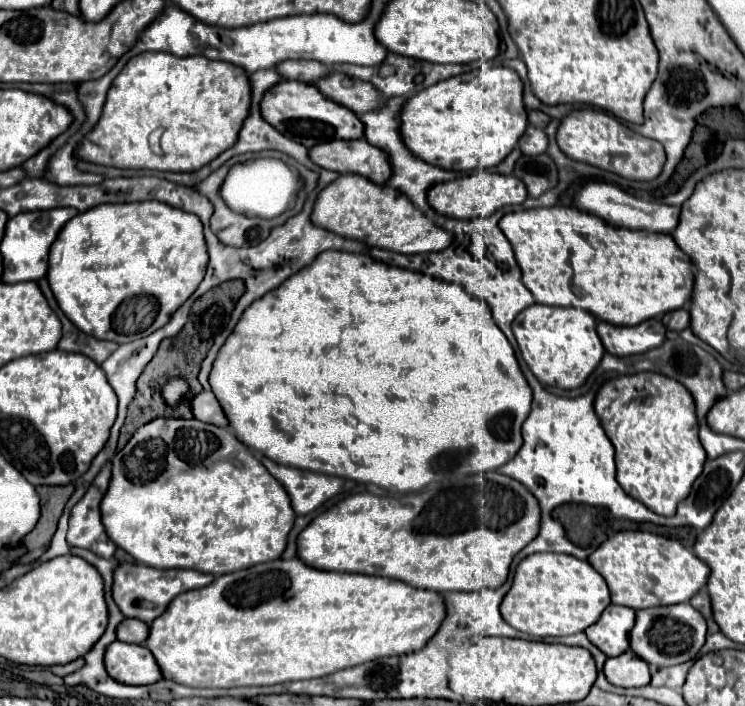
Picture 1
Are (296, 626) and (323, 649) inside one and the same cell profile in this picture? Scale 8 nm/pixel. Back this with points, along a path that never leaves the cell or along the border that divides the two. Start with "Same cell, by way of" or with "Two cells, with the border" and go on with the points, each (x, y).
Same cell, by way of (315, 627)

